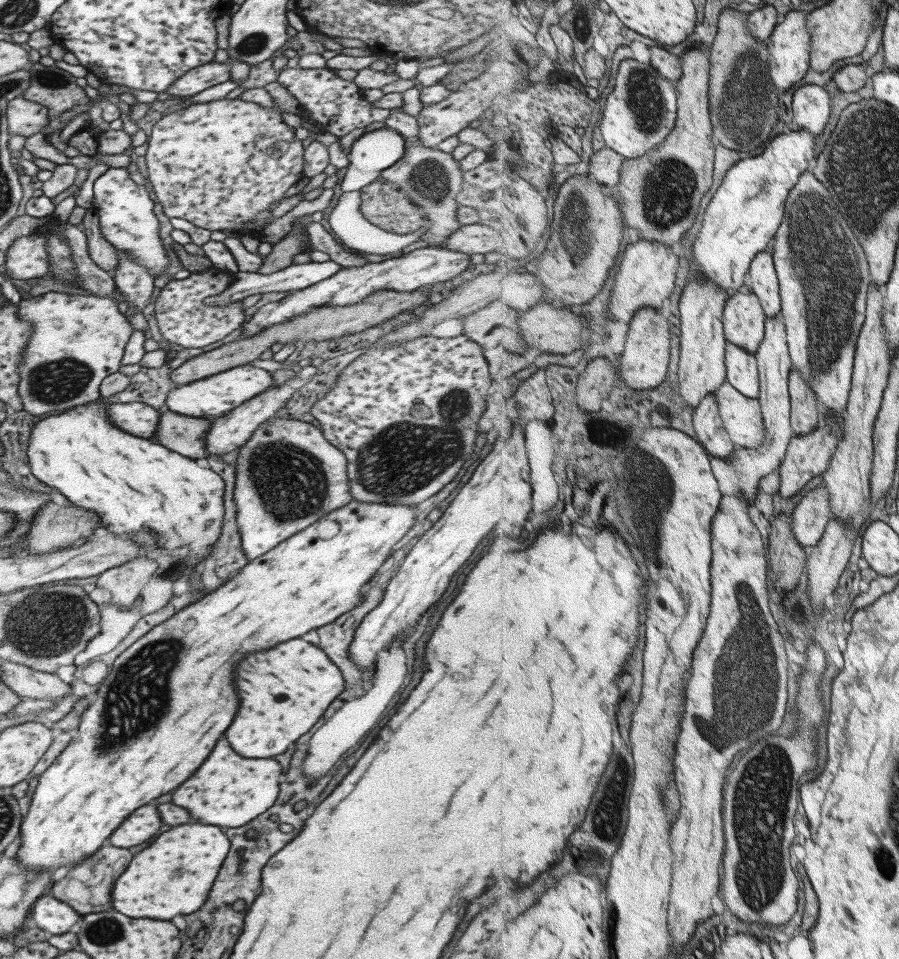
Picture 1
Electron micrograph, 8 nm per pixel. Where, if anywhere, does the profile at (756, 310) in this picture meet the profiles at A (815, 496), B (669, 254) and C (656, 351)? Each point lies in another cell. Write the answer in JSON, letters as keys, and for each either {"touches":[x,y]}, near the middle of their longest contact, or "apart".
{"A":"apart","B":"apart","C":"apart"}

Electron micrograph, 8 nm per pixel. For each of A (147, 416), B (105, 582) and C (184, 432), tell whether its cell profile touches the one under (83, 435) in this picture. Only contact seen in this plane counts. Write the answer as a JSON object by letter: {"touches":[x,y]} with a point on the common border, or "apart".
{"A":{"touches":[118,426]},"B":{"touches":[149,558]},"C":{"touches":[174,451]}}

